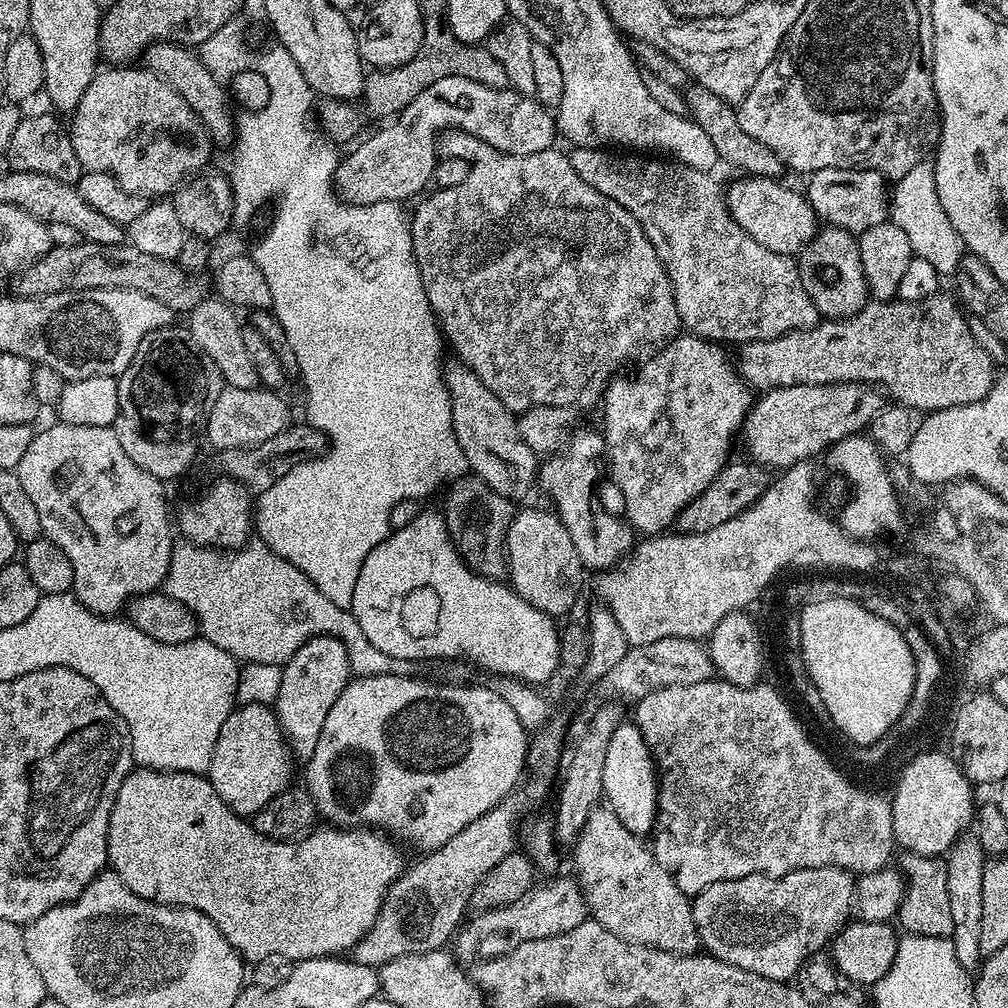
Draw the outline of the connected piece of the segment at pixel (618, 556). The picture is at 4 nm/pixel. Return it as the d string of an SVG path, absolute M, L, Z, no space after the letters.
M578 428L567 437L563 447L539 461L538 488L552 499L551 507L566 530L570 530L574 550L578 550L578 558L585 569L592 571L593 568L593 573L599 574L620 563L632 551L634 532L619 515L607 512L603 502L596 497L596 487L606 476L603 435L597 429L595 432L592 428Z

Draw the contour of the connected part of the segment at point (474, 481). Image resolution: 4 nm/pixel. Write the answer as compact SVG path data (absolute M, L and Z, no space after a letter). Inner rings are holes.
M465 474L459 480L451 481L446 491L448 493L444 496L442 511L446 530L450 534L456 553L463 558L470 571L477 572L488 580L500 580L508 570L508 553L504 547L514 515L513 501L490 490L486 482L471 474Z

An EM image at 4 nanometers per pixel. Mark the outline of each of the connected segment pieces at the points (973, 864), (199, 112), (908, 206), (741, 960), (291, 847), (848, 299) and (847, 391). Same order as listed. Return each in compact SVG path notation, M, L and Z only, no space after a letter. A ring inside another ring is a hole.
M974 834L961 835L946 853L946 888L950 894L950 918L954 918L951 934L954 955L970 974L981 967L982 953L982 870L986 857Z
M158 40L144 51L142 64L159 80L167 82L186 102L186 106L190 106L190 110L196 112L196 116L203 122L204 128L211 136L213 145L233 143L236 135L236 120L234 112L232 116L233 105L230 103L229 89L210 74L210 70L191 47L173 44L171 40Z
M931 159L918 162L918 166L913 166L906 174L902 174L900 180L895 181L890 192L890 220L898 226L898 230L902 230L902 234L906 234L913 256L926 258L926 262L930 262L930 266L934 266L934 270L938 270L941 277L948 278L955 273L958 262L966 255L966 249L958 230L954 230L950 218L946 218L946 210L942 210L942 202L938 202L936 166Z
M838 866L803 868L785 876L750 874L741 880L714 882L691 897L700 948L730 966L762 974L762 978L791 981L802 964L812 955L827 949L832 937L849 923L854 912L857 883L853 873Z
M142 767L129 772L122 782L122 790L118 790L118 798L114 798L114 810L110 814L108 827L108 863L111 871L116 872L118 878L122 878L122 882L130 891L155 904L168 904L171 908L193 908L206 914L206 918L210 918L210 922L214 922L214 926L222 930L226 942L230 942L236 953L248 962L271 956L281 956L299 962L315 956L340 956L351 953L357 942L374 926L390 886L404 872L406 859L404 860L400 851L401 845L393 837L369 827L317 826L303 838L272 840L254 830L245 817L230 810L230 806L226 806L226 802L218 798L207 775L198 772L158 772L154 768Z
M831 226L821 227L816 237L799 253L798 267L802 286L806 286L806 294L821 317L845 320L869 304L866 274L862 274L860 241L853 233Z
M827 384L826 386L786 386L785 388L770 388L763 393L764 396L753 403L752 408L748 411L748 417L744 419L744 427L742 429L742 436L745 436L744 444L748 447L748 452L753 461L764 465L769 470L783 470L785 468L793 468L796 464L801 462L811 461L811 456L827 453L828 449L833 444L837 444L839 440L844 440L847 436L854 436L863 433L865 429L872 423L881 410L882 401L880 401L881 393L875 387L866 384Z

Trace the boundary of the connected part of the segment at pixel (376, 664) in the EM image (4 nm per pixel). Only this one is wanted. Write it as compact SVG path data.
M259 538L235 550L177 543L172 549L162 591L191 610L203 639L226 650L237 662L283 666L298 646L310 638L336 636L342 646L346 646L353 677L397 671L398 662L390 658L390 654L382 654L382 650L362 634L362 626L358 626L349 609L342 606L312 608L317 600L316 587L300 569L274 554Z

